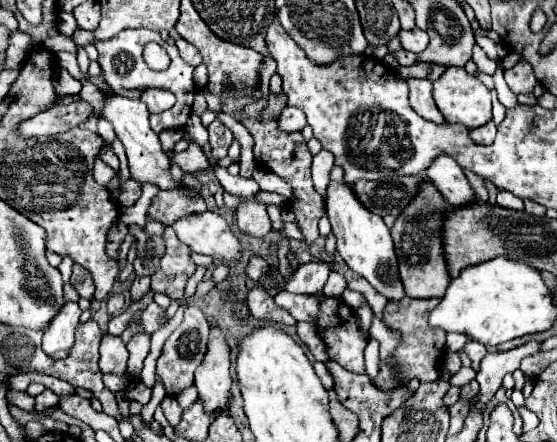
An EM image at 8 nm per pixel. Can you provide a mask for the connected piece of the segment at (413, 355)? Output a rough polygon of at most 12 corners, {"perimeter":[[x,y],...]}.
{"perimeter":[[437,298],[389,300],[385,324],[403,334],[381,390],[437,380],[445,332],[427,324]]}

